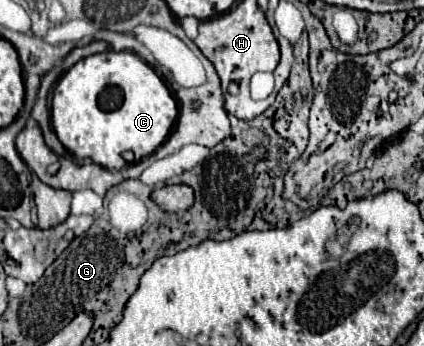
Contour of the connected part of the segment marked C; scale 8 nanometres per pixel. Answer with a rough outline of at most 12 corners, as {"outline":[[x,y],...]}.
{"outline":[[131,51],[95,53],[51,99],[59,141],[123,169],[157,151],[177,99]]}

